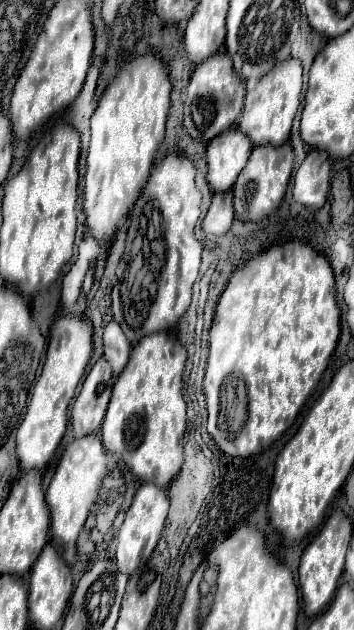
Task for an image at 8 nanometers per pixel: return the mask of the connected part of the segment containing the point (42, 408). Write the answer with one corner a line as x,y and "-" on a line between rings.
72,315
58,317
58,321
50,327
50,341
46,349
42,375
34,387
26,417
16,431
16,455
24,471
42,469
52,459
66,431
68,403
72,401
78,381
86,371
90,355
92,355
92,327
84,323
80,317
72,317

